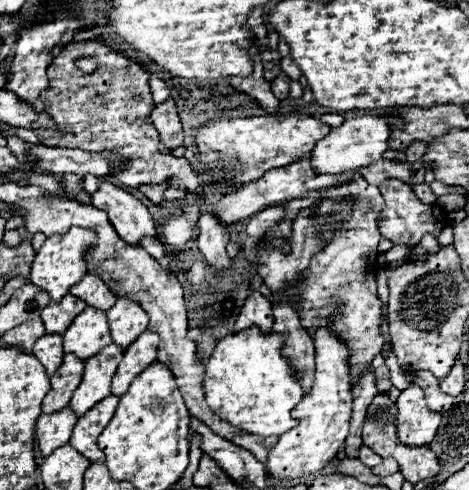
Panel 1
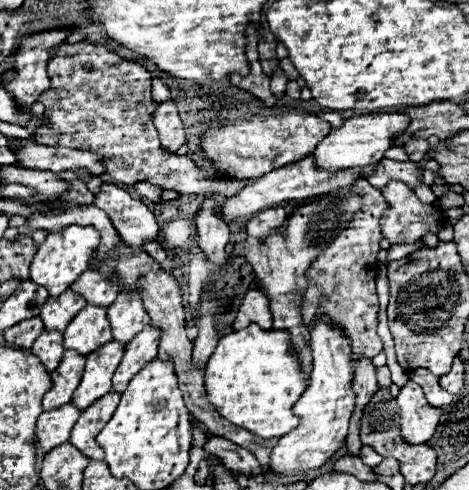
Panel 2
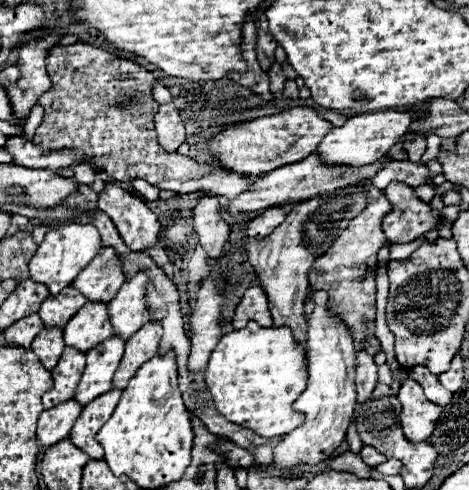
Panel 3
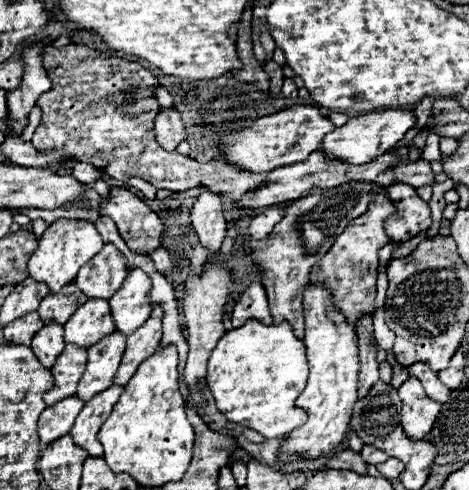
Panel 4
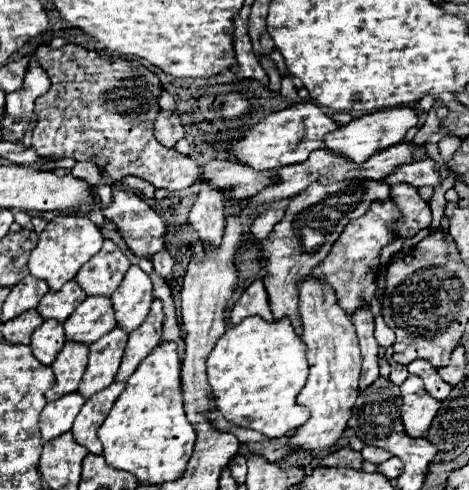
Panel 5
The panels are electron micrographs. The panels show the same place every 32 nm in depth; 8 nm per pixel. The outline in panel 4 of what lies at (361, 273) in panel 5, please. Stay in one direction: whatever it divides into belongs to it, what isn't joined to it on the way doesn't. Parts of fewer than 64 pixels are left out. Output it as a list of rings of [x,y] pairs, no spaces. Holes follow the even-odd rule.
[[[372,194],[372,204],[368,210],[352,220],[346,230],[336,238],[332,248],[320,258],[310,272],[310,282],[316,286],[326,286],[334,298],[334,308],[340,310],[346,320],[356,326],[362,314],[374,314],[374,298],[376,298],[376,268],[378,268],[378,250],[390,242],[384,230],[384,220],[394,214],[394,204],[380,194]]]

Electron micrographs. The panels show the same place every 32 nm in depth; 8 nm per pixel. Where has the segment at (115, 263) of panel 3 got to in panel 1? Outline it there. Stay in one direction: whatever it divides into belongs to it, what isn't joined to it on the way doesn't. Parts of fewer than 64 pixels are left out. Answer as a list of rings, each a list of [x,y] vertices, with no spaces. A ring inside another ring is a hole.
[[[86,274],[70,292],[84,300],[88,306],[100,308],[104,312],[112,308],[112,304],[116,302],[116,296],[106,288],[106,284],[96,274]]]

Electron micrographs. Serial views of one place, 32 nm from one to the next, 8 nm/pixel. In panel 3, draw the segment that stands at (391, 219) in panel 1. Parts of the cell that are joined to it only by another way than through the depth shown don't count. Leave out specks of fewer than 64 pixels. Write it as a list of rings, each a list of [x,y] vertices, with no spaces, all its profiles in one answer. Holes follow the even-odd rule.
[[[390,182],[382,192],[392,204],[392,212],[382,222],[388,242],[412,242],[438,226],[430,204],[422,202],[414,188],[402,182]]]

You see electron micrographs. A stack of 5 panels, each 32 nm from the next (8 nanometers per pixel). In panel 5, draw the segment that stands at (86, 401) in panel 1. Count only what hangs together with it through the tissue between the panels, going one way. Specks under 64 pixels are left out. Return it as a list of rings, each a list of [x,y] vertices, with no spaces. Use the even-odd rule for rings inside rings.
[[[114,328],[90,346],[88,366],[78,386],[78,394],[82,394],[86,400],[114,382],[126,348],[126,338],[128,334],[122,328]]]

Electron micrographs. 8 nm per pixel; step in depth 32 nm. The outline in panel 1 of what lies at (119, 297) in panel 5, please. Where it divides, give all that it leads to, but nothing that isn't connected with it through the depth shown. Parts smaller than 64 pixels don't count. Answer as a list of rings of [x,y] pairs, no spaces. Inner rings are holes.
[[[120,298],[108,310],[108,324],[114,344],[126,350],[148,326],[148,314],[140,308],[140,304]]]

